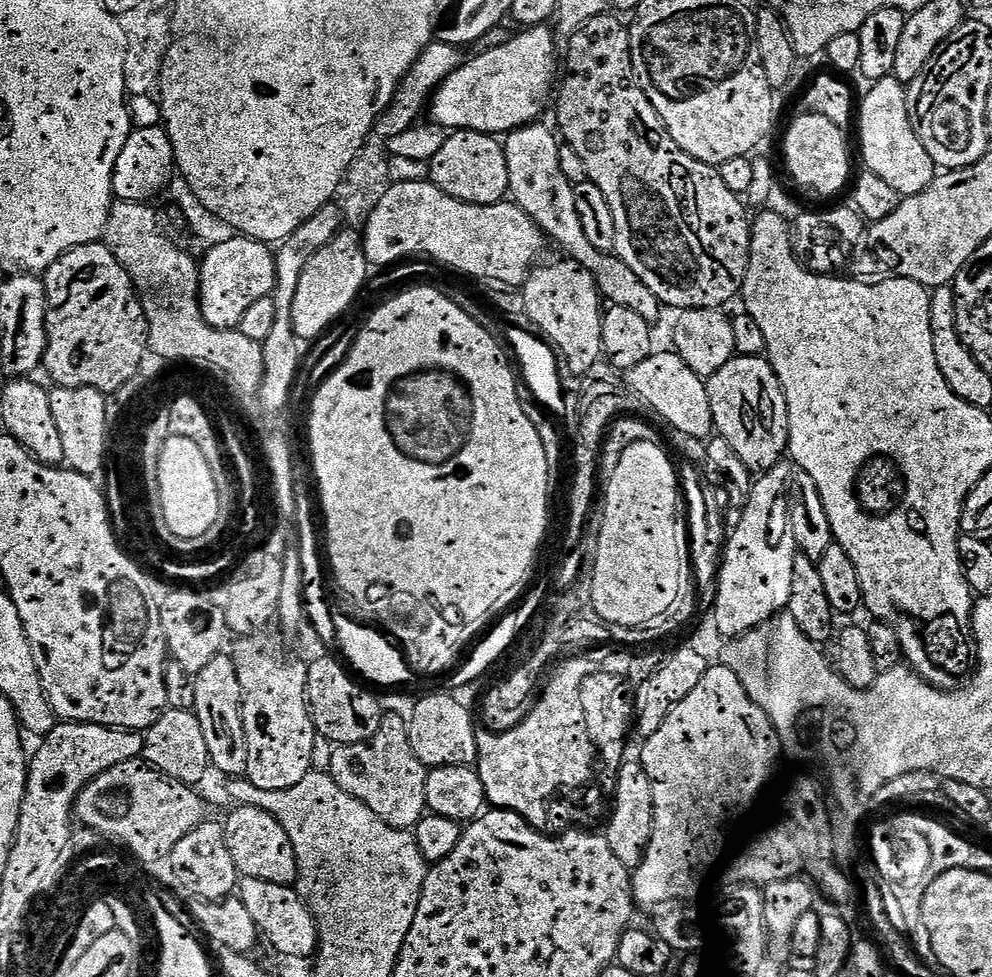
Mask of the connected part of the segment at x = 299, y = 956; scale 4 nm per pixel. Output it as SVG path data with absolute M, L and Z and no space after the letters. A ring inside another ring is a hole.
M240 876L238 880L238 898L250 910L250 918L254 918L256 929L261 937L280 956L289 956L292 960L311 961L318 947L316 920L312 911L300 898L295 887L274 882L262 882L258 878Z

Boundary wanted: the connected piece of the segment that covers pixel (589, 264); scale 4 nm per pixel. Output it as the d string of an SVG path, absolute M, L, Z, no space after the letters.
M543 123L529 124L517 132L507 133L503 141L506 154L506 170L508 171L508 191L511 199L524 211L549 241L564 248L565 257L571 258L580 267L585 268L596 279L596 287L600 289L601 297L611 302L617 308L629 308L634 314L642 314L651 325L657 323L662 305L660 299L626 266L615 254L599 252L586 238L582 230L582 222L578 219L578 210L574 207L574 185L562 174L560 165L561 141L557 133L543 128Z

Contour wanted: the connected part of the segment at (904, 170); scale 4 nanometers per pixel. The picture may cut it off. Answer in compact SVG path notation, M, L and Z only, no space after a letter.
M889 78L883 82L877 83L875 86L869 87L872 88L868 92L868 97L861 99L858 104L858 128L860 124L860 152L864 155L864 165L863 167L869 172L878 174L878 178L882 178L889 186L894 186L894 190L898 190L901 194L901 197L907 198L910 196L917 196L920 192L926 192L929 188L933 187L935 178L938 175L938 169L934 161L930 158L930 154L926 154L926 146L923 142L920 141L920 134L917 128L917 125L914 123L914 112L910 107L910 100L908 104L908 96L906 93L905 85L897 82L895 79Z

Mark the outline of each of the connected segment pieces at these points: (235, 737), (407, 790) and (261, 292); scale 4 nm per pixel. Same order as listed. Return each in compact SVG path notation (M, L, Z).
M231 655L215 656L194 676L194 713L205 734L211 767L228 778L240 778L248 771L246 730L242 722L244 691L238 682L238 670L234 670Z
M381 715L378 730L366 742L333 747L327 773L346 794L374 810L374 814L378 814L391 828L415 829L416 823L426 814L429 769L424 767L410 746L408 722L403 715Z
M237 235L228 242L211 245L201 257L200 309L211 328L220 331L239 329L242 315L256 302L271 296L276 286L276 257L273 249L261 240Z

